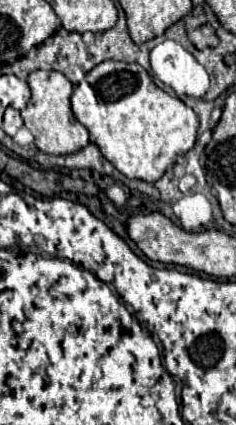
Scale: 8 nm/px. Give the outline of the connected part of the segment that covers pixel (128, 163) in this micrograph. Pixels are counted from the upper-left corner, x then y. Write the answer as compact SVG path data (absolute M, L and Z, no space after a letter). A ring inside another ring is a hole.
M103 61L93 67L85 80L74 87L71 108L77 121L87 127L91 141L103 157L129 179L161 179L175 159L187 153L197 139L197 113L181 99L159 89L139 63Z

